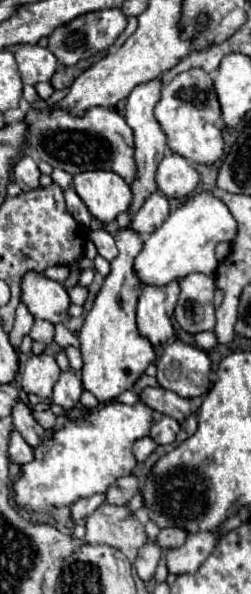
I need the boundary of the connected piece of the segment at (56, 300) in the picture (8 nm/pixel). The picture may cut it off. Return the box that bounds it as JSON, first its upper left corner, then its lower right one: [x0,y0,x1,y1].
[22,272,70,324]

